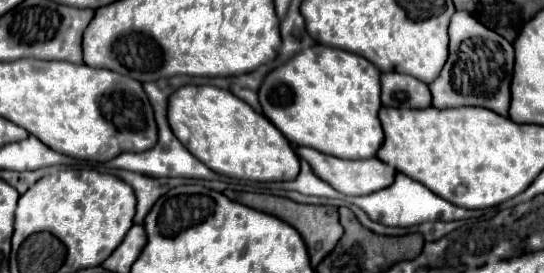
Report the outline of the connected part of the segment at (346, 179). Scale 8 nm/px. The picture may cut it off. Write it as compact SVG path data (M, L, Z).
M299 148L297 154L307 160L313 168L313 172L329 182L335 190L339 190L341 194L347 196L363 196L363 194L373 194L377 190L389 188L395 182L395 174L397 170L385 162L381 162L379 158L369 158L369 160L343 160L343 158L335 158L335 156L327 156L323 152L317 152L313 148Z

